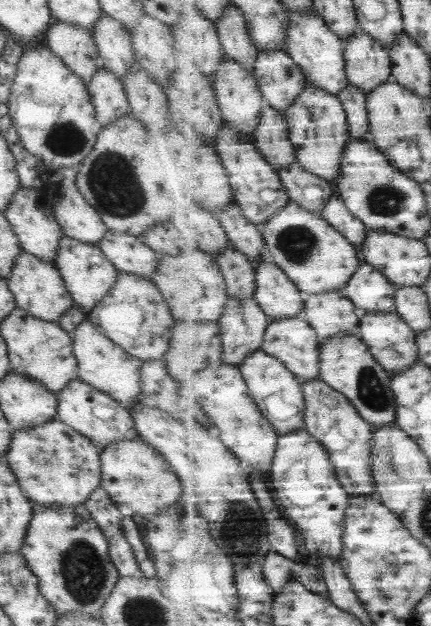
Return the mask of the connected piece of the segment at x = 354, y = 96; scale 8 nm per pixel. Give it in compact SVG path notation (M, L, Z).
M350 84L339 94L339 97L347 109L352 136L355 138L370 137L371 121L368 95L361 90L361 87Z

